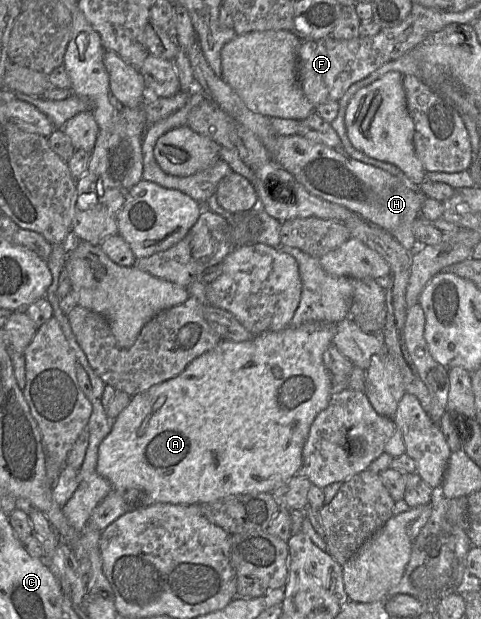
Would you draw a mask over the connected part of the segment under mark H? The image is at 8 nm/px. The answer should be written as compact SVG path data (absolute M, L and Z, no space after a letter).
M299 135L278 136L273 159L291 173L310 194L346 207L369 223L387 231L407 250L418 247L412 225L419 216L421 205L427 197L418 188L419 185L412 185L404 176L392 175L383 169L352 159L341 150L312 142Z

